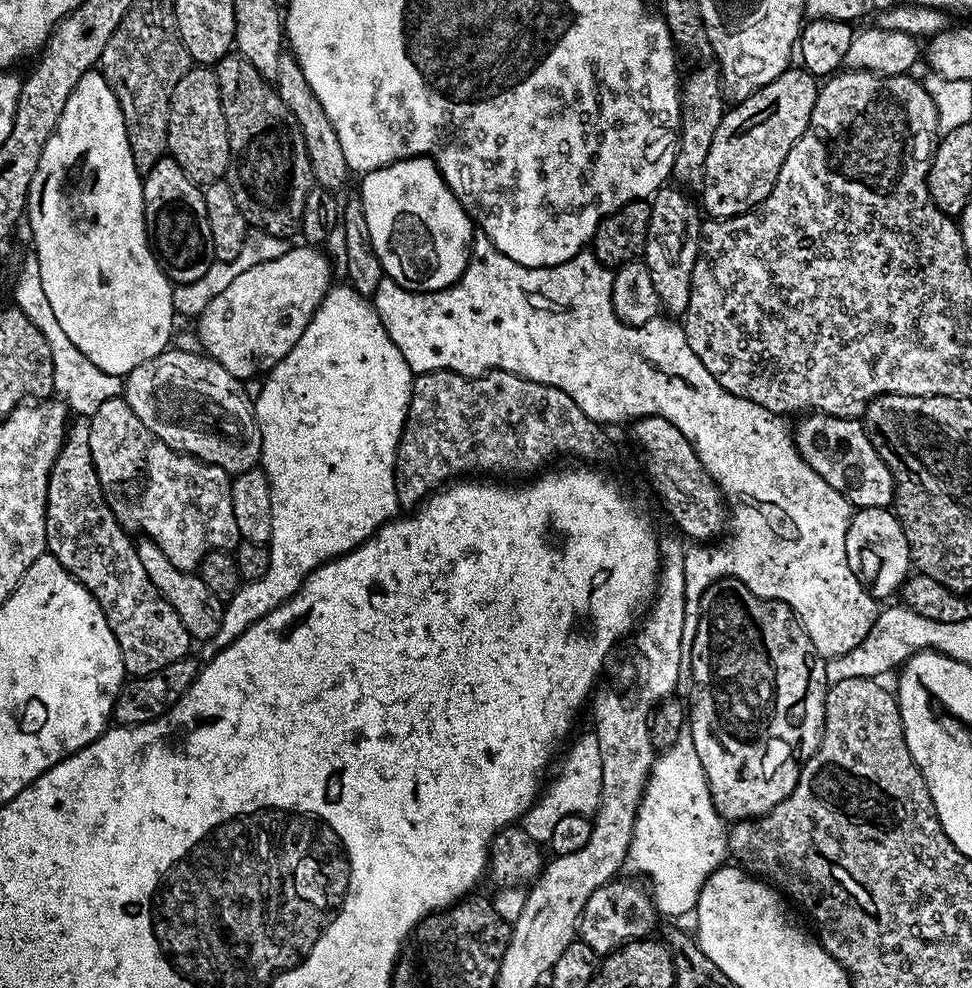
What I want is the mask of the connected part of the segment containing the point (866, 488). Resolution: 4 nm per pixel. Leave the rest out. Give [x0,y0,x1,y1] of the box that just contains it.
[794,411,896,509]

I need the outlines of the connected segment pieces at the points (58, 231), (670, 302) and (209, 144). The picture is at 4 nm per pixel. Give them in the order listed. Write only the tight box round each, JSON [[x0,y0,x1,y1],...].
[[26,70,174,378],[642,186,702,318],[168,66,230,186]]

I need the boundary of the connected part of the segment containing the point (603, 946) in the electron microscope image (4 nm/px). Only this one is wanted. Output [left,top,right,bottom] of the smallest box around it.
[578,878,658,958]

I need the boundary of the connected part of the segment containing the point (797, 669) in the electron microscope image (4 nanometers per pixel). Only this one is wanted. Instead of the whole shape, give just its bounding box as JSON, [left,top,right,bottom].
[690,576,830,822]

